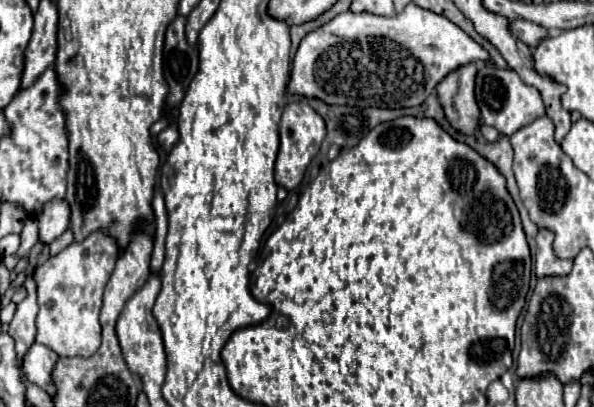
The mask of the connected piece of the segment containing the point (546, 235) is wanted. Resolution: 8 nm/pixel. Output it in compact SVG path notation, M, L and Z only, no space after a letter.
M539 229L537 231L537 277L547 277L547 275L563 275L571 271L573 261L571 259L559 259L553 253L553 231L549 229Z

